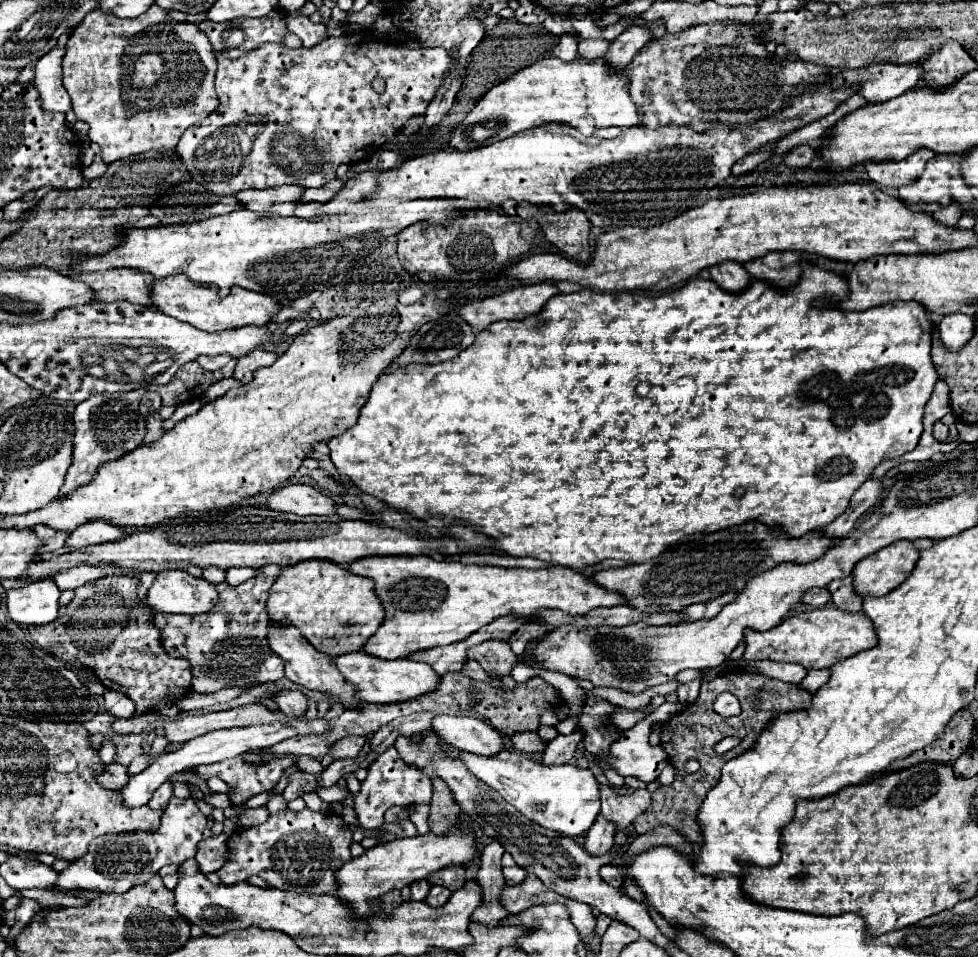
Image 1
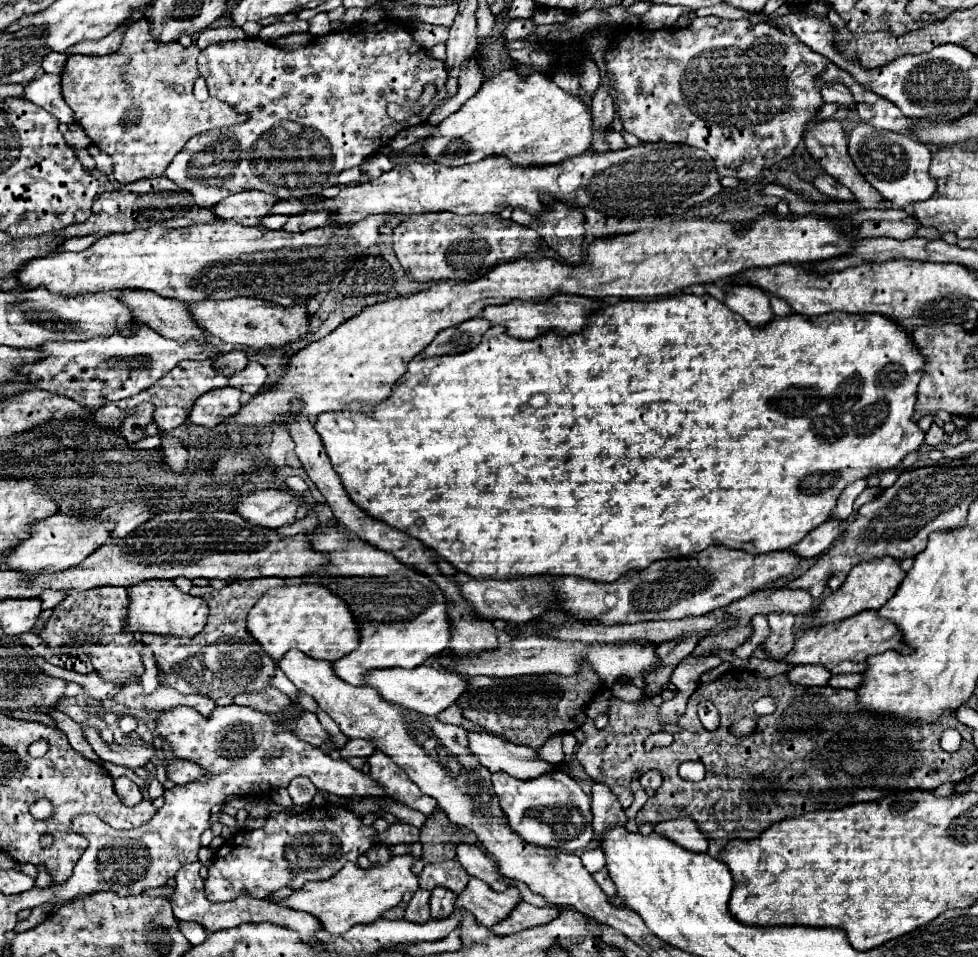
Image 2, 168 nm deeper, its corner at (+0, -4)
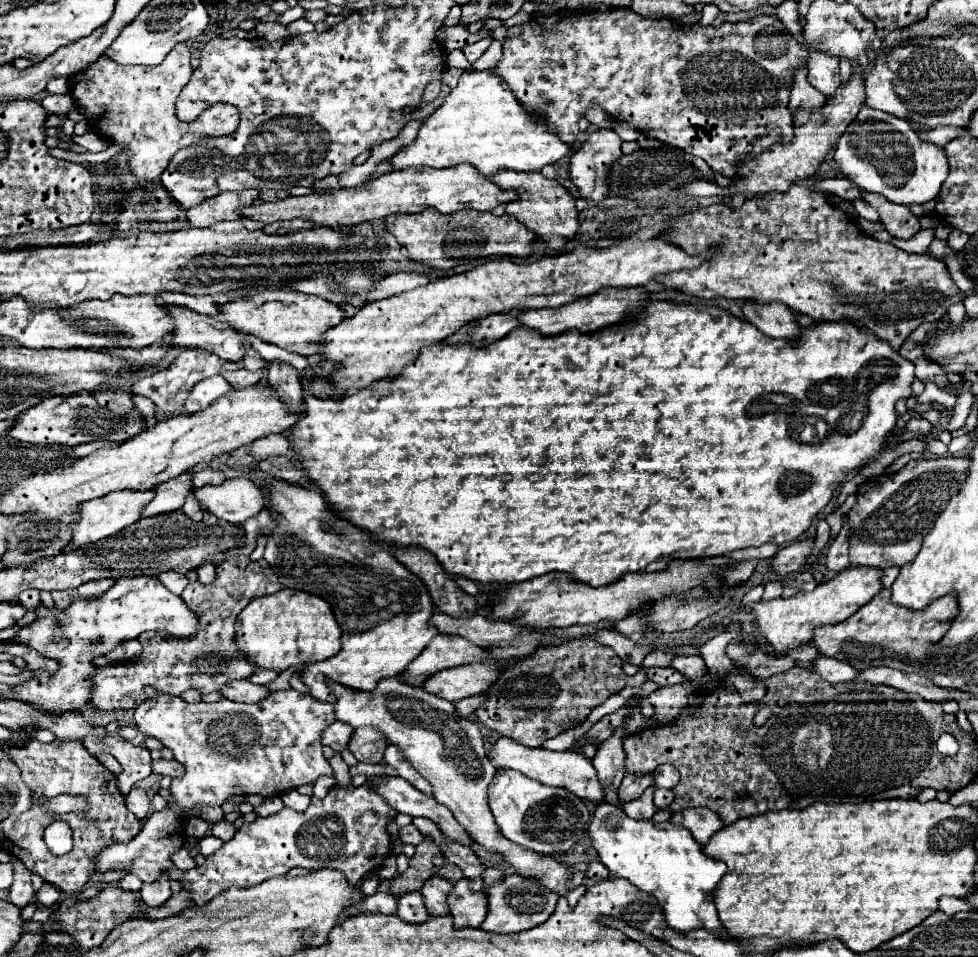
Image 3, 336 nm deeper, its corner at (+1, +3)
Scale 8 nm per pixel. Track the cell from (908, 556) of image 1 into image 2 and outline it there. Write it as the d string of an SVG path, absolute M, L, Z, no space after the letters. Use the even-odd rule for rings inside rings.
M884 558L884 560L868 562L868 564L858 564L856 568L852 568L848 572L844 584L836 592L830 592L820 602L820 606L812 614L810 628L820 628L820 626L826 626L826 624L834 624L838 620L850 618L850 616L860 614L864 610L878 610L878 608L882 608L896 594L896 590L898 590L902 580L904 580L904 572L902 572L898 560Z

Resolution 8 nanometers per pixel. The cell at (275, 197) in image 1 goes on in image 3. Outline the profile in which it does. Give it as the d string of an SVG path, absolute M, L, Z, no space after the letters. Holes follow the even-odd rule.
M245 189L245 191L226 191L209 197L201 205L195 205L187 211L187 221L193 227L211 227L219 221L239 221L239 209L254 203L259 197L257 189Z

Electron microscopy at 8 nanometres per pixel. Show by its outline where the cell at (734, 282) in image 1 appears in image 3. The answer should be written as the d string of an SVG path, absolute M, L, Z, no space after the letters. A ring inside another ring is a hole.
M743 301L741 311L749 323L753 323L761 333L781 339L795 337L799 333L799 325L793 319L793 311L783 303L757 303Z

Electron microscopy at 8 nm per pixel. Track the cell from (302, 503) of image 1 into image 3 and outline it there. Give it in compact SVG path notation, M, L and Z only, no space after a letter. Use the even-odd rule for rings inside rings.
M247 477L227 479L221 485L205 485L195 489L195 495L207 511L231 523L245 523L267 507L265 491Z

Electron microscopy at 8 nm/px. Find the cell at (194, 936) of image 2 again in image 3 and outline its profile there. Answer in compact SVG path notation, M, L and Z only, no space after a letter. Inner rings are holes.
M167 873L161 875L161 877L159 877L157 881L153 881L153 883L145 883L139 893L141 893L141 899L145 901L147 907L159 907L159 905L163 905L163 903L171 897Z

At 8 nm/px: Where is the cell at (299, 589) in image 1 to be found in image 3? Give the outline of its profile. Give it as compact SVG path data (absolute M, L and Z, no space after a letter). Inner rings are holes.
M281 589L273 595L253 599L235 621L239 651L261 669L285 671L303 663L325 661L339 653L341 629L331 613L331 605L305 591Z

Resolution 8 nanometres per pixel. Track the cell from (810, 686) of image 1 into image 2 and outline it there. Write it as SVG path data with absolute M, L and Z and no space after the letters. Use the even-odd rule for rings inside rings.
M844 674L844 676L834 676L832 678L832 682L830 682L830 686L832 688L850 688L850 690L856 690L862 682L864 676L860 676L860 674Z

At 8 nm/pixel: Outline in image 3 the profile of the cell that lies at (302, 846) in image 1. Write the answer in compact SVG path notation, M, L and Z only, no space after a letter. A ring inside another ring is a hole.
M335 785L325 799L311 797L311 805L305 813L283 807L275 815L257 817L253 823L245 823L231 841L223 843L219 851L207 857L205 865L185 871L177 879L193 893L195 905L205 905L231 887L251 887L275 875L285 875L293 867L309 871L339 869L347 875L349 883L359 883L365 873L379 869L389 855L387 821L395 815L397 811L371 791L371 785L349 785L347 789Z

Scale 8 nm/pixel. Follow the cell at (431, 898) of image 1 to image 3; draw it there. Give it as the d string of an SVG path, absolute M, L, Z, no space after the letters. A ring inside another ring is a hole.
M433 875L425 881L425 885L421 887L421 895L429 915L447 915L447 893L451 893L451 889L453 885L439 875Z

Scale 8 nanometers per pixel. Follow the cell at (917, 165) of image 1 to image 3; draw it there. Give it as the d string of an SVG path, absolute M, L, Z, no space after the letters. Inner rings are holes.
M863 105L847 129L867 131L845 131L841 135L835 149L837 169L863 191L879 193L899 205L927 203L935 199L949 173L943 149L921 141L907 121L899 121L899 117L891 117L889 113L879 115L881 119L877 119L877 109Z

